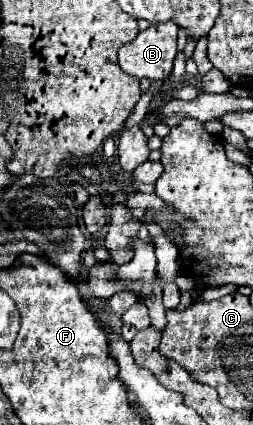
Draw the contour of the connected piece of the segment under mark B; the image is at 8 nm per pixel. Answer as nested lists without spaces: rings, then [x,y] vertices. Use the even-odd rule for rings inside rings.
[[[173,21],[151,25],[131,43],[121,45],[119,65],[135,77],[165,79],[177,55],[177,25]]]

